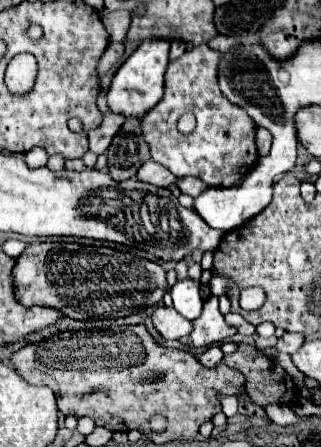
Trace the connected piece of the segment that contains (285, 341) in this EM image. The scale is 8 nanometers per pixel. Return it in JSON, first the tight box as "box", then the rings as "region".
{"box":[277,332,305,354],"region":[[[285,332],[279,340],[277,340],[277,350],[279,352],[287,352],[287,354],[295,354],[305,342],[305,336],[303,334],[297,334],[297,332]]]}

